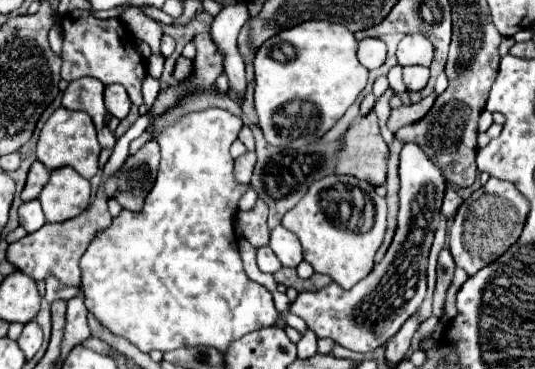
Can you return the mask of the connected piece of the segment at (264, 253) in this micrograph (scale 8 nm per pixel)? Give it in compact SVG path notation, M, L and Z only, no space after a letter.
M259 247L257 249L257 265L263 273L275 273L281 269L281 261L269 247Z

